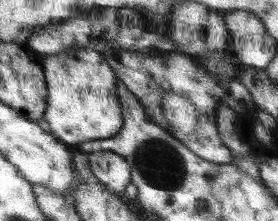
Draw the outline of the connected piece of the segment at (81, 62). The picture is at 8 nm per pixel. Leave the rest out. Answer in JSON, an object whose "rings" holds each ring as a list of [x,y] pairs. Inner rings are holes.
{"rings":[[[70,47],[63,53],[42,57],[41,67],[49,92],[43,118],[57,139],[77,144],[116,137],[124,126],[123,103],[117,90],[116,71],[101,53]]]}

